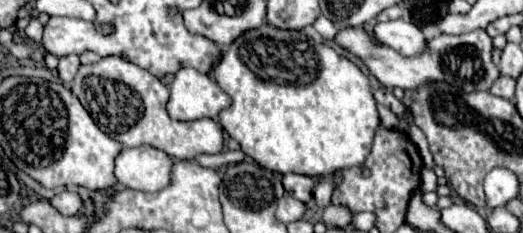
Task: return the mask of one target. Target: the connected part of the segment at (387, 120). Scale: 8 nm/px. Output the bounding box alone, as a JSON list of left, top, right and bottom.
[378,104,399,129]

